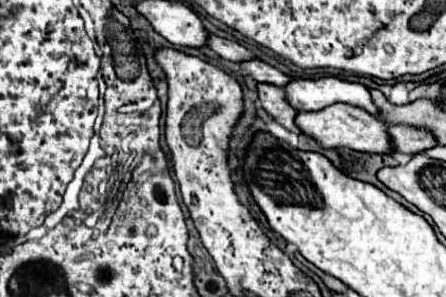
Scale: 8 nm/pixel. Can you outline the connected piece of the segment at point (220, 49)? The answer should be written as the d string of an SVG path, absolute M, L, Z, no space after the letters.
M209 35L209 43L207 43L217 55L221 55L223 59L227 61L233 61L233 63L243 63L243 61L249 61L249 59L255 59L255 55L241 47L237 41L229 41L229 39L221 39L217 35Z

